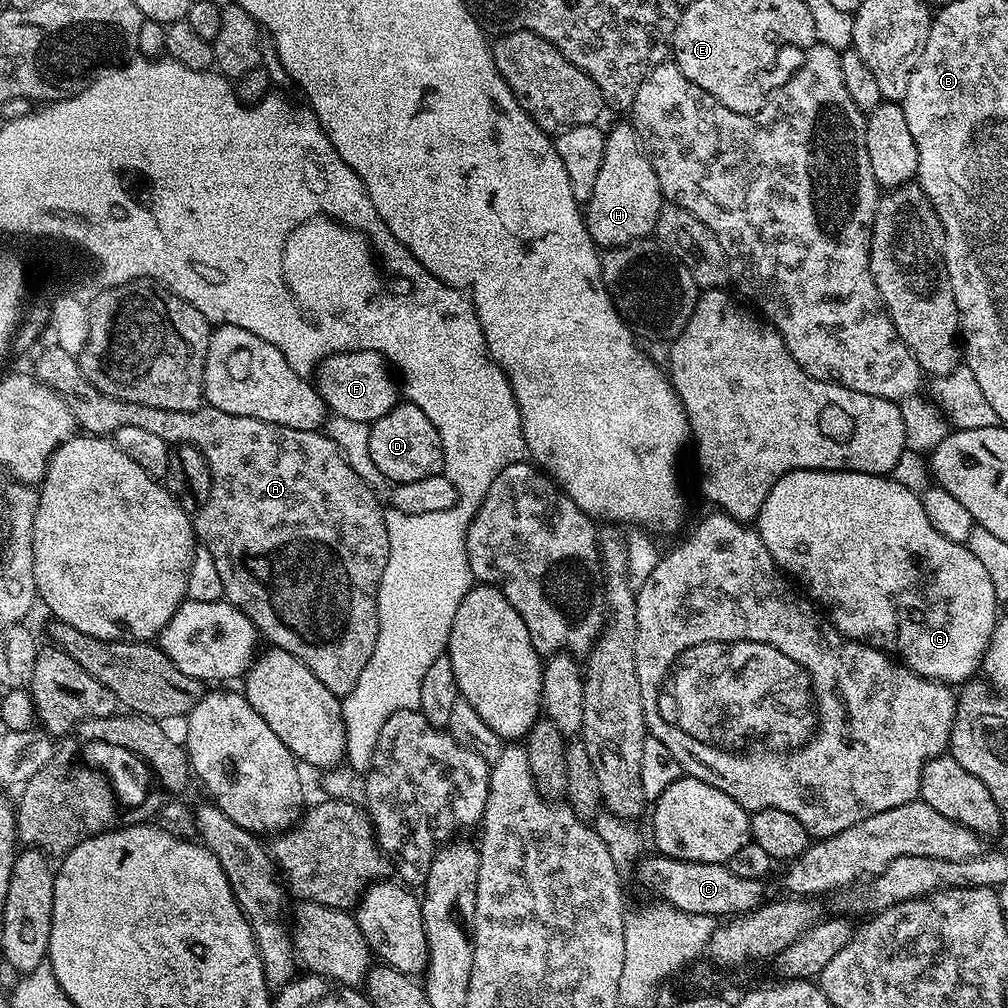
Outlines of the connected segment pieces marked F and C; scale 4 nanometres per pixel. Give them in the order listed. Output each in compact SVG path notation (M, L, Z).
M358 350L327 356L318 365L319 376L320 397L324 399L325 409L334 416L371 425L372 421L382 418L382 414L386 414L398 402L398 384L392 381L393 369L384 356L377 352Z
M645 855L639 861L640 878L652 891L660 895L657 897L661 901L671 904L673 908L713 918L731 918L752 911L762 902L760 895L764 892L765 881L738 878L738 874L730 871L727 864L686 862L669 856L651 855Z

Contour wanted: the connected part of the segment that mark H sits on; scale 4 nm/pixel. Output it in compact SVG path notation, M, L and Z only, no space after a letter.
M628 122L617 128L609 127L602 166L594 182L594 190L586 201L586 223L592 241L607 250L651 237L656 230L661 203L658 174L654 174L654 166L650 166L650 158L640 144L640 135Z

